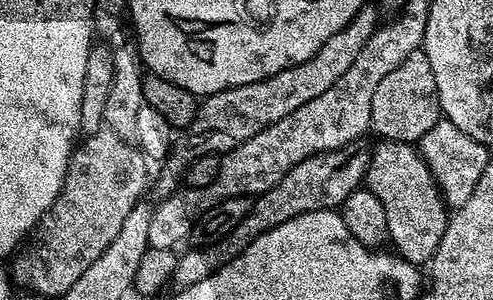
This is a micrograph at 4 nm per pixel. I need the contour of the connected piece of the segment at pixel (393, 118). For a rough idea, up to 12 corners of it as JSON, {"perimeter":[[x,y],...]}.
{"perimeter":[[408,53],[372,96],[373,134],[417,144],[442,106],[432,65]]}

